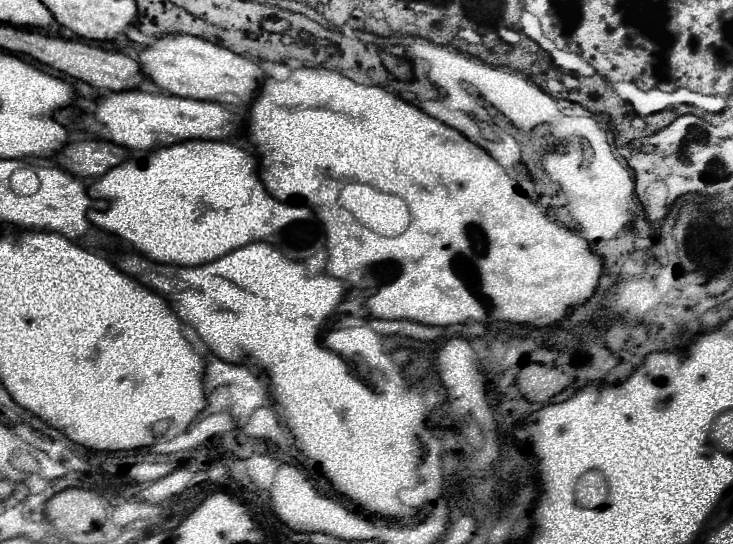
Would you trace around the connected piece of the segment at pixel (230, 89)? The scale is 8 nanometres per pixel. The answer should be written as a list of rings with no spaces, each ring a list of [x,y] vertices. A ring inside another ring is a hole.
[[[184,34],[158,36],[154,44],[138,52],[142,74],[158,88],[168,90],[174,96],[188,96],[194,100],[212,100],[220,104],[234,104],[248,108],[264,80],[264,72],[250,60],[230,52],[224,46],[200,40]]]

